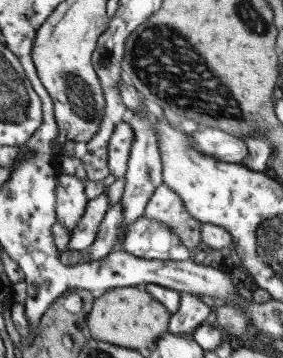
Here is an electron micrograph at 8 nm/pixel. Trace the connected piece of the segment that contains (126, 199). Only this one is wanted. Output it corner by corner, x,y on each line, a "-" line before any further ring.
137,115
127,116
126,121
133,131
133,138
130,144
127,166
124,172
124,189
120,195
119,202
122,206
121,228
117,239
112,245
112,251
122,248
126,230
142,216
144,205
152,195
152,191
161,184
161,161
159,158
157,140
150,131
149,125
142,121

